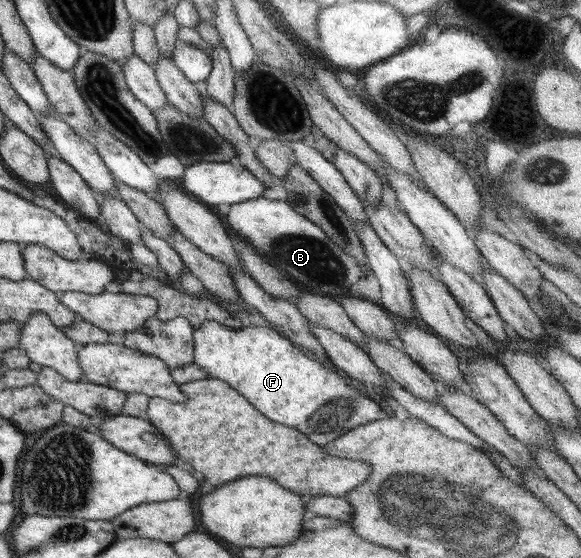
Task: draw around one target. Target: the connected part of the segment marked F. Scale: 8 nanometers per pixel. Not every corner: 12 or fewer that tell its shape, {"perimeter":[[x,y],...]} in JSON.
{"perimeter":[[260,320],[194,330],[193,362],[320,446],[378,420]]}

